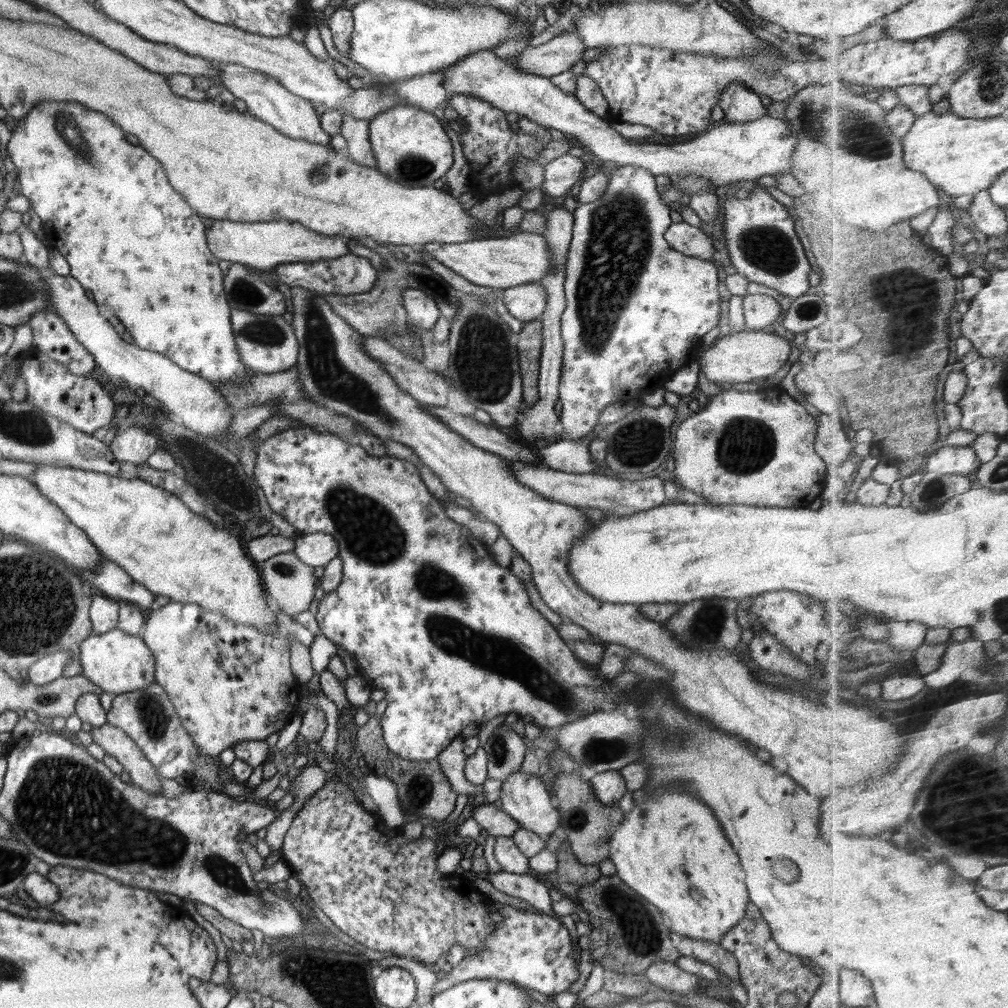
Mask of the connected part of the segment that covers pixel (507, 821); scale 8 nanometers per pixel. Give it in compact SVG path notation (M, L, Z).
M482 804L473 812L473 819L492 836L512 836L521 826L504 810Z

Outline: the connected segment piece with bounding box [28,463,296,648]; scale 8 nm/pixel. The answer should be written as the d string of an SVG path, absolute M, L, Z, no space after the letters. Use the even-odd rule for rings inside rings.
M38 464L37 470L33 472L30 476L30 479L35 485L36 488L40 491L42 496L45 496L50 502L53 502L62 512L70 519L70 522L73 522L80 530L83 530L86 533L86 536L90 539L90 542L94 543L94 546L99 550L99 553L106 559L111 560L121 566L129 575L134 582L141 584L144 588L151 590L156 595L166 596L174 602L183 602L183 603L194 603L195 605L202 606L203 609L213 610L220 614L226 616L230 619L230 622L238 624L246 624L246 626L254 626L258 628L262 634L270 634L272 630L278 632L286 646L290 648L290 642L296 640L296 638L289 633L282 633L277 624L276 615L273 607L273 603L269 598L268 594L265 592L263 583L261 580L261 574L259 573L258 566L256 562L249 557L244 550L242 550L242 544L236 534L232 532L226 532L226 530L216 527L210 519L204 517L204 515L194 514L194 511L190 510L178 497L174 496L171 492L165 491L163 488L154 486L145 480L134 477L133 479L126 479L121 476L112 476L104 473L97 473L94 471L80 470L70 467L59 467L54 465L47 464Z

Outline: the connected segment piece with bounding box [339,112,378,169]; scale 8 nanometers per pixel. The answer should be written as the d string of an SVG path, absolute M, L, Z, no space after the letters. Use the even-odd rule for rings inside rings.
M342 113L339 134L348 142L348 158L355 164L377 169L378 164L369 140L369 121L355 119L350 113Z

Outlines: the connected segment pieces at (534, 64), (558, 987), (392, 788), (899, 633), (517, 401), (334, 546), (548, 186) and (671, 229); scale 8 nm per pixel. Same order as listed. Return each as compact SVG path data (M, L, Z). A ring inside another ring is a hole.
M570 25L568 30L548 42L538 46L528 45L508 62L528 74L550 78L570 70L576 62L580 62L585 49L585 44L575 33L573 25Z
M489 901L490 906L496 910L495 930L488 935L482 950L467 953L456 967L449 967L439 974L433 988L433 996L459 985L467 985L474 978L507 980L550 997L567 991L570 984L578 978L579 965L576 965L576 958L580 958L580 955L572 947L570 932L564 924L557 916L528 913Z
M372 772L364 775L362 780L376 805L376 812L380 812L380 818L390 827L401 828L406 822L398 798L397 784Z
M919 621L890 622L888 644L894 646L894 650L900 650L902 654L916 652L926 642L926 634L931 627Z
M461 294L459 298L461 305L453 318L449 333L449 380L460 390L466 400L486 410L492 418L492 425L497 428L513 427L517 423L518 411L523 402L521 372L519 369L519 352L516 342L512 338L512 331L505 321L500 319L496 308L491 309L488 305L482 306L482 302L476 295Z
M314 532L298 537L293 551L308 566L326 566L338 556L339 546L330 534Z
M567 153L548 162L543 168L542 190L551 197L558 198L558 196L564 196L570 192L572 186L580 178L582 171L592 167L582 162L580 158Z
M684 221L672 223L666 229L665 239L674 250L686 256L712 260L714 254L712 239L700 227L694 227Z

